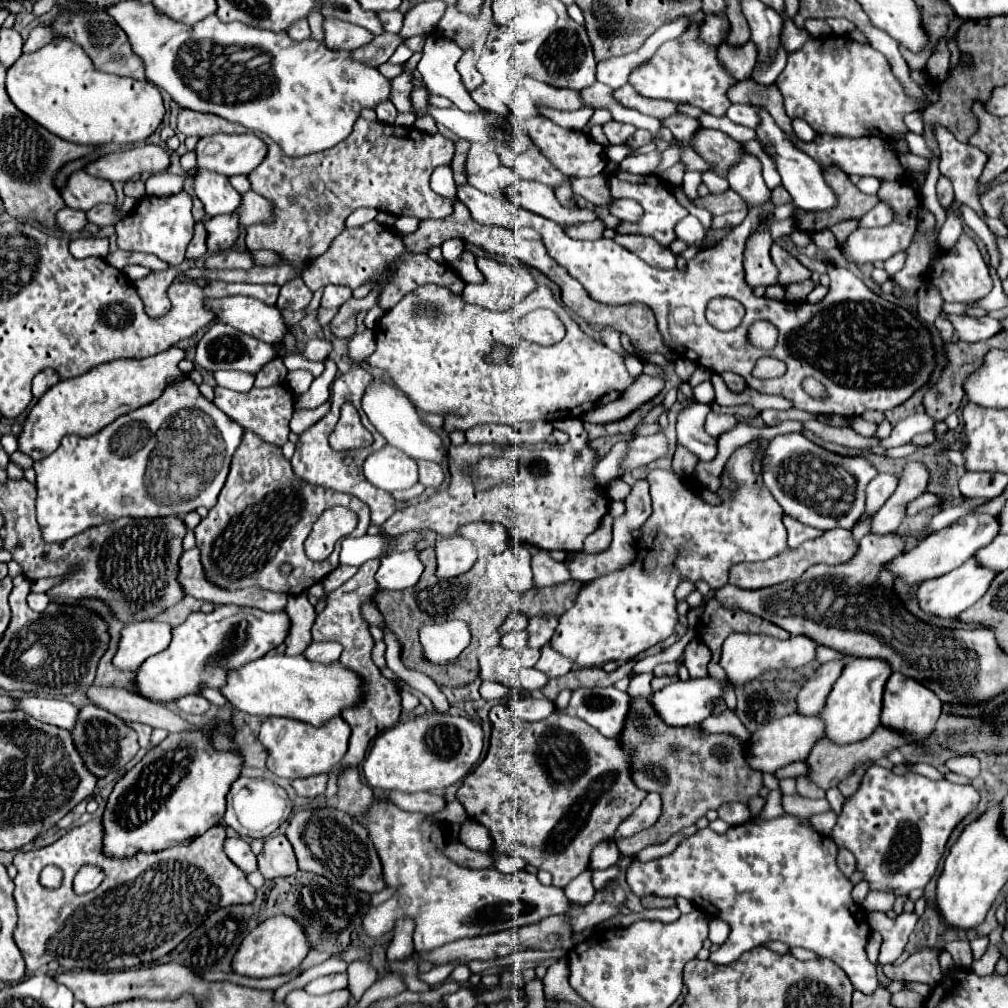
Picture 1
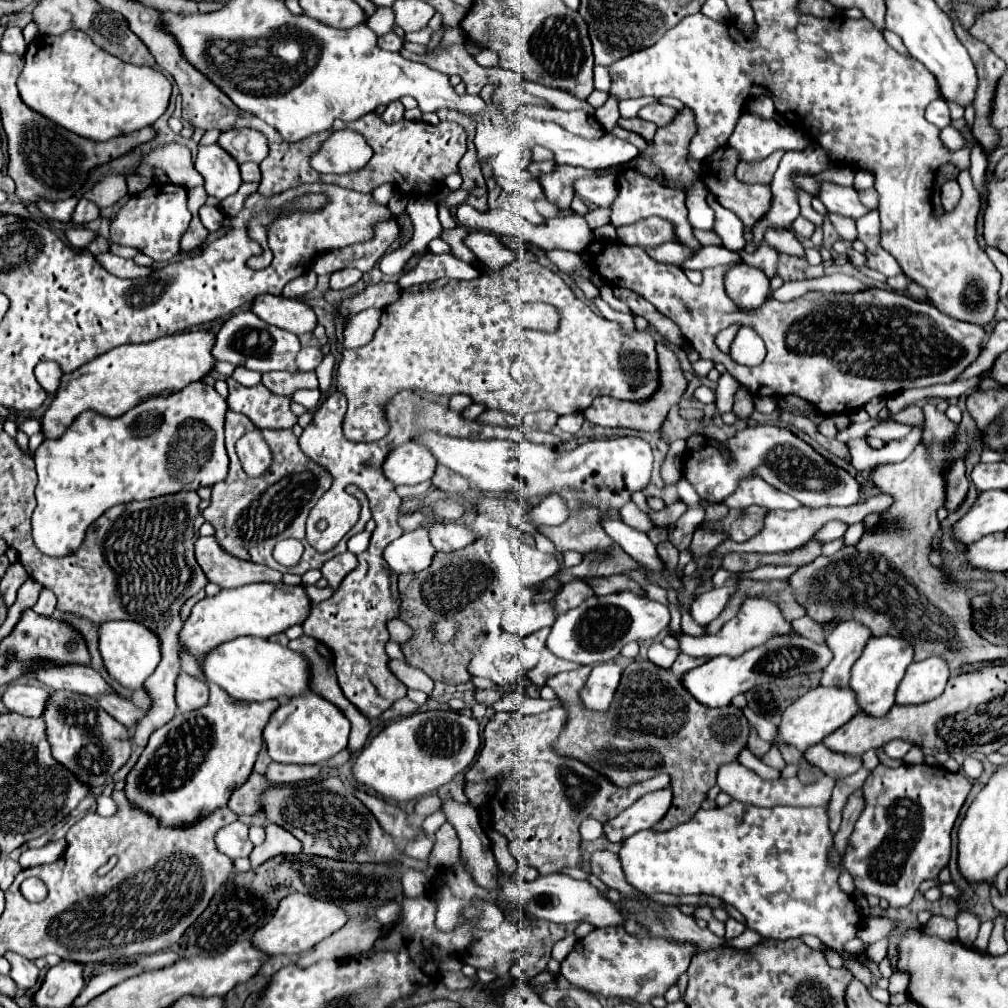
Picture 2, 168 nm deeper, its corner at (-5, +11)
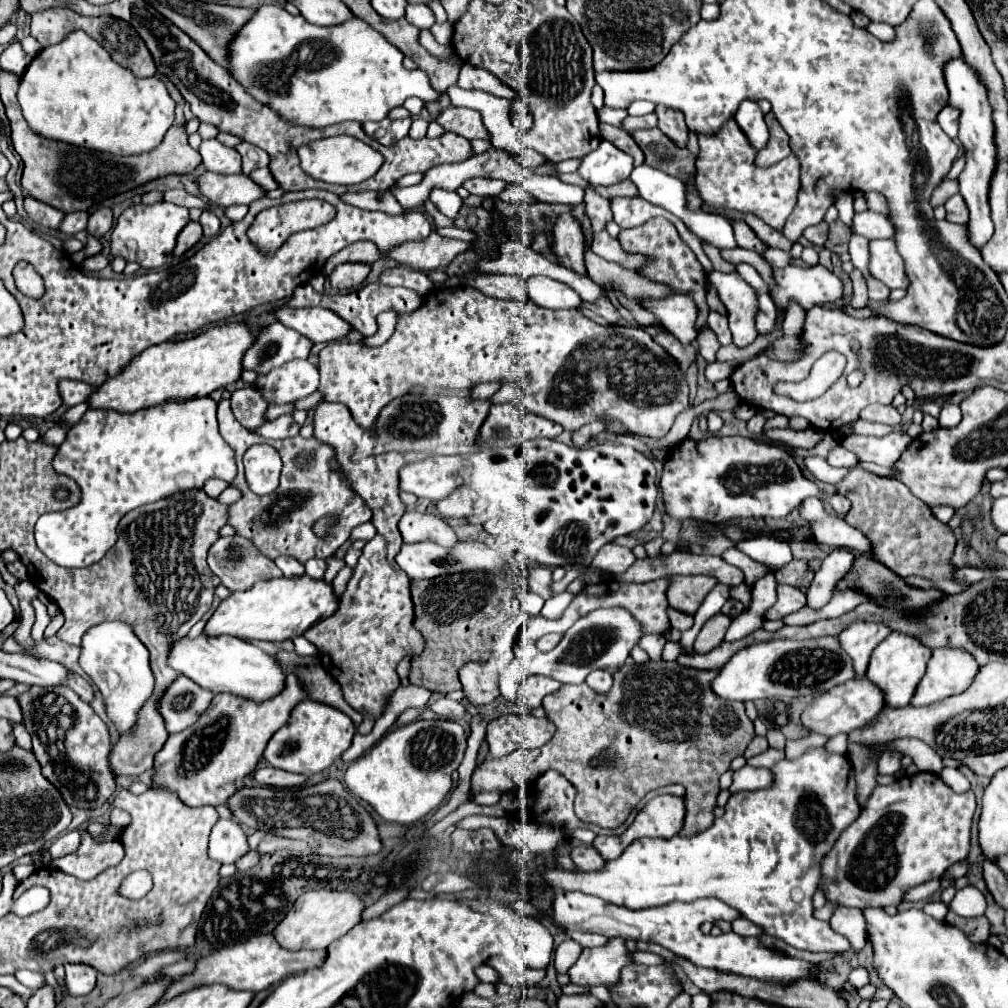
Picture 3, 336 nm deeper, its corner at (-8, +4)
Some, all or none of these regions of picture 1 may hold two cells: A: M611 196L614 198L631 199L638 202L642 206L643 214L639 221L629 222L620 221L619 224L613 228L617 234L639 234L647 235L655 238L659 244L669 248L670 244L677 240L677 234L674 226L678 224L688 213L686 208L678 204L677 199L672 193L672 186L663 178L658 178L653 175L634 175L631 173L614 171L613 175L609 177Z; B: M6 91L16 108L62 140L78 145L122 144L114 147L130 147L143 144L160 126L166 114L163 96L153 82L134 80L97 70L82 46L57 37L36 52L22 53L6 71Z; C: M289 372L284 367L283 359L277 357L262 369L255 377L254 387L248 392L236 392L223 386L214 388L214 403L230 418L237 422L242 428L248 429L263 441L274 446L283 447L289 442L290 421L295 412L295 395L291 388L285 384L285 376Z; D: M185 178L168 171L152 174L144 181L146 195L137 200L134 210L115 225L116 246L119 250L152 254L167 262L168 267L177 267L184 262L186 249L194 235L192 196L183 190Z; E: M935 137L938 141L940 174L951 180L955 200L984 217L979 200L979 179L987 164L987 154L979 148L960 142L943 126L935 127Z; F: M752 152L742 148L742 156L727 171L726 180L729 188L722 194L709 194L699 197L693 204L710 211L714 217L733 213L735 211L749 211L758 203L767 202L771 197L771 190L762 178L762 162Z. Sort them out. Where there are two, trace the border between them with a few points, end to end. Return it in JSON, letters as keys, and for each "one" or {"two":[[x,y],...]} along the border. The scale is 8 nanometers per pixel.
{"A":"one","B":"one","C":{"two":[[283,382],[275,383],[268,387],[254,387]]},"D":{"two":[[181,191],[164,196],[146,195]]},"E":"one","F":{"two":[[729,187],[741,197],[749,208]]}}

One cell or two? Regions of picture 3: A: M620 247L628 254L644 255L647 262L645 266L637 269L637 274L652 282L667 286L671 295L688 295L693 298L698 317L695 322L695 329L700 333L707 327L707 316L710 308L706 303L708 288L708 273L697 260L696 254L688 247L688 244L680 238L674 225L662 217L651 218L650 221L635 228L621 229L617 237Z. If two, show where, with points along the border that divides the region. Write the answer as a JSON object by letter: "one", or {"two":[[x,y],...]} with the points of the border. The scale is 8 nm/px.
{"A":"one"}

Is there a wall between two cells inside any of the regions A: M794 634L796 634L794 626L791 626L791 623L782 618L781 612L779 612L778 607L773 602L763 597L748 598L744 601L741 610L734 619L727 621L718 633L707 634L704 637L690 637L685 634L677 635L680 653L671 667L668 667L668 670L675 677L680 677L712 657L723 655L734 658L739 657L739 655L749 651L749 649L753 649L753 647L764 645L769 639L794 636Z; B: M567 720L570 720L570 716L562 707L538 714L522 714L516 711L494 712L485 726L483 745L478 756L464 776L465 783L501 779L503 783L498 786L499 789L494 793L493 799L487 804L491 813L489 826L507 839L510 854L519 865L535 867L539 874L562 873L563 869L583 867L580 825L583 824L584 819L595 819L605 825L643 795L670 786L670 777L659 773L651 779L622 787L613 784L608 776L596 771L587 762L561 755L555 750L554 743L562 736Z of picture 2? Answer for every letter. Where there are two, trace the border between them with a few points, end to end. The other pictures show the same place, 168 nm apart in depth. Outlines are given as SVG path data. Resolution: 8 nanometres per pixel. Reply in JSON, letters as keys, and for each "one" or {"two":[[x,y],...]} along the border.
{"A":{"two":[[680,652],[682,651],[691,656],[703,657],[705,659]]},"B":"one"}

